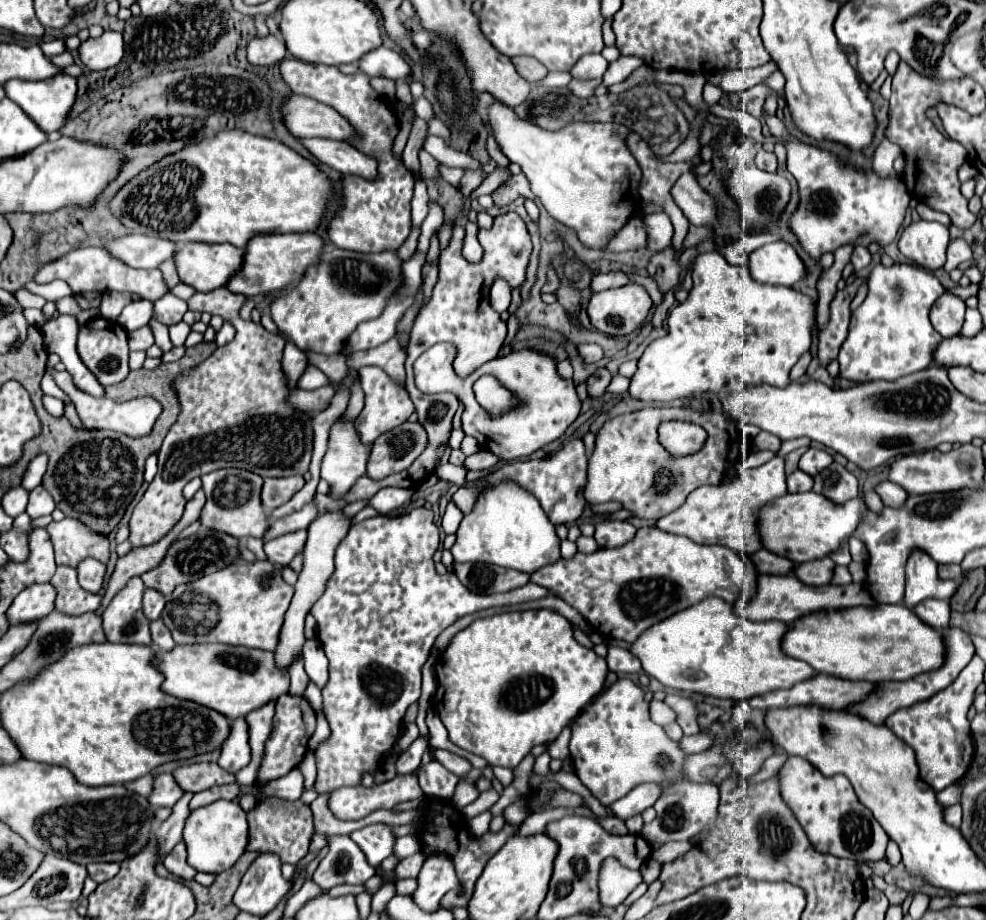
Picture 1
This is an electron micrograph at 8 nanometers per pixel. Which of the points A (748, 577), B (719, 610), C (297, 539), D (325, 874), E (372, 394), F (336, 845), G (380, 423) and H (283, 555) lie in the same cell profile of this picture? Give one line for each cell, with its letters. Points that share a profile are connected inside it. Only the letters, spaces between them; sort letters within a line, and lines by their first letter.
A
B
C H
D F
E G

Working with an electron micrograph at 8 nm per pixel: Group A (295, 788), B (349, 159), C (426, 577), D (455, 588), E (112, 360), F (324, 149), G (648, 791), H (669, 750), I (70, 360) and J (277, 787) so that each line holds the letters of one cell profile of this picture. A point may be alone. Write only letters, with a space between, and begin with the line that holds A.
A J
B F
C D
E
G
H
I

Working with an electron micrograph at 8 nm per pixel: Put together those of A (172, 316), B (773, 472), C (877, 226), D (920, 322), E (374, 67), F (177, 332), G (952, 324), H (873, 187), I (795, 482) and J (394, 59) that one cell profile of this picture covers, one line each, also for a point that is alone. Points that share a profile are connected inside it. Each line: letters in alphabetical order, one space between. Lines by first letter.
A
B
C H
D
E J
F
G
I

